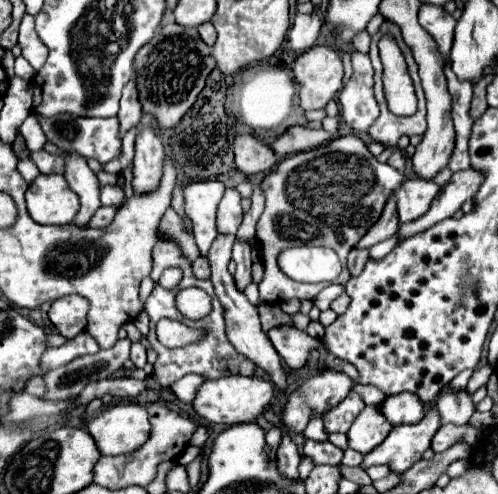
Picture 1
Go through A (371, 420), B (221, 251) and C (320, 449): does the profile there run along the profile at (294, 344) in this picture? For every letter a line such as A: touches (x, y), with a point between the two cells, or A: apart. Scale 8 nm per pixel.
A: apart
B: touches (273, 347)
C: apart

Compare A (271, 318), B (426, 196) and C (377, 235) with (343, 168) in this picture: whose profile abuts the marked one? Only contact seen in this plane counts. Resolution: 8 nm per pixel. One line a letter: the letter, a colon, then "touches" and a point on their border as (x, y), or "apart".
A: touches (269, 302)
B: touches (398, 185)
C: touches (375, 222)

